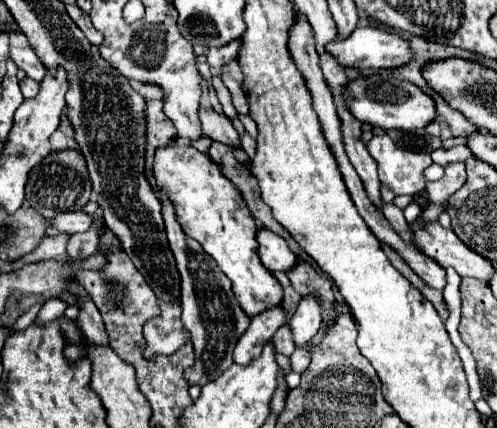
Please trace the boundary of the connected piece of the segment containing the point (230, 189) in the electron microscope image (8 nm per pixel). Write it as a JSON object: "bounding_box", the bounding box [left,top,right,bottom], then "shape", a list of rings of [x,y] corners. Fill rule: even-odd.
{"bounding_box":[153,145,297,317],"shape":[[[193,145],[161,147],[155,151],[153,177],[157,189],[163,191],[173,203],[177,221],[183,231],[199,241],[205,253],[209,253],[217,261],[219,269],[233,281],[233,293],[237,293],[237,301],[241,301],[241,307],[245,313],[249,313],[249,317],[255,317],[257,313],[263,313],[265,309],[281,303],[283,289],[271,271],[287,271],[297,261],[297,257],[281,235],[267,227],[257,231],[253,215],[249,213],[239,189],[221,175],[219,167],[211,161],[209,155],[199,153]]]}

